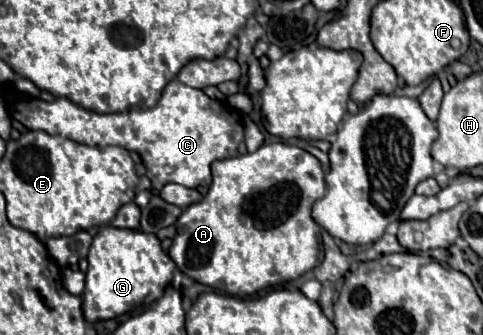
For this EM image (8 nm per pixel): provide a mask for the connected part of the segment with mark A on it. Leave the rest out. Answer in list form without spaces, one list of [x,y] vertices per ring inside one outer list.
[[[273,142],[259,150],[211,164],[213,182],[207,196],[191,204],[179,216],[177,234],[169,248],[177,268],[199,284],[223,290],[231,296],[251,296],[259,290],[295,280],[315,268],[321,258],[321,228],[311,220],[311,204],[325,192],[325,174],[315,156],[297,146]]]

